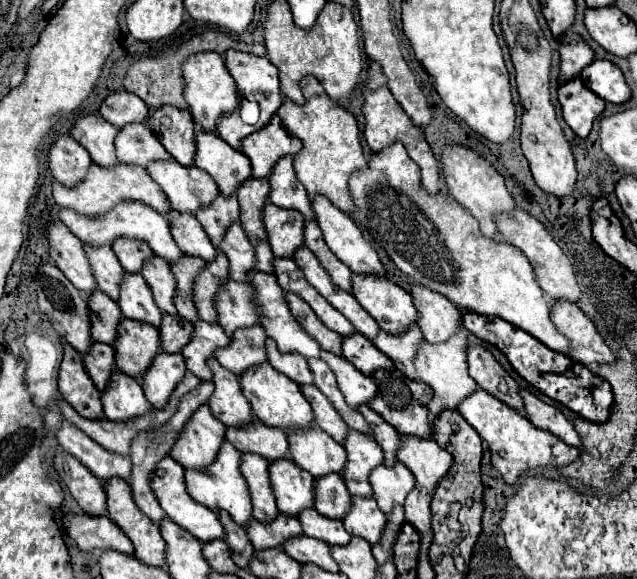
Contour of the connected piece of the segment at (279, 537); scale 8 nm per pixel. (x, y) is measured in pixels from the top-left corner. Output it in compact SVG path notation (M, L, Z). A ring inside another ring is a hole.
M279 514L271 524L259 524L257 520L253 520L247 528L247 534L251 536L255 550L267 550L281 548L289 538L303 536L303 528L299 520L291 520L291 516Z

